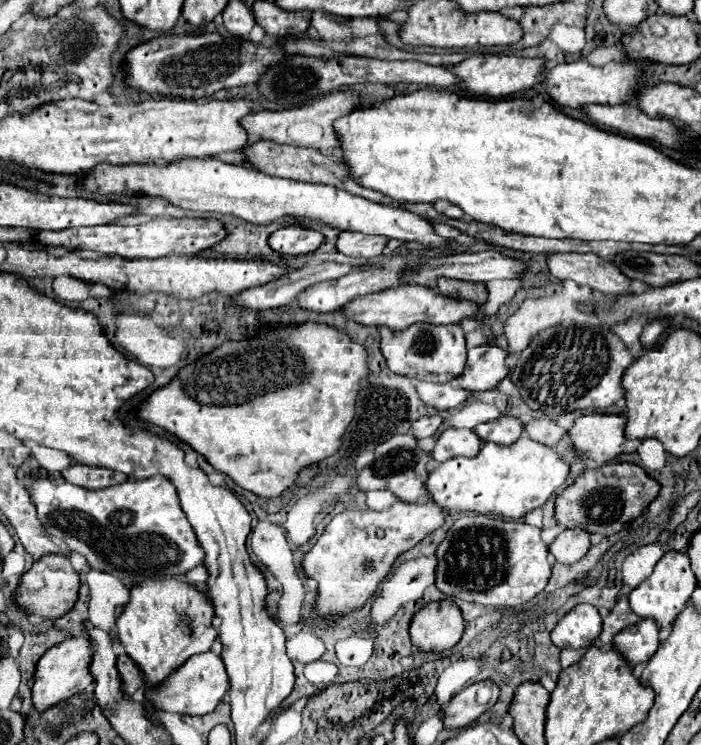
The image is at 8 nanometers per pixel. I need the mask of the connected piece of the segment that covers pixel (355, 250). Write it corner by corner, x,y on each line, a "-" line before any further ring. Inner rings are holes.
342,231
336,241
336,249
348,257
360,257
360,259
376,259
382,255
382,249
386,247
386,237
378,235
364,235
364,233
350,233

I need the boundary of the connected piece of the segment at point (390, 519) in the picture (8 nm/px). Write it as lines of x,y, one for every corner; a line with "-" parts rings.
432,499
426,503
400,501
386,511
344,511
336,515
302,561
306,575
318,583
320,615
348,613
362,607
388,575
396,557
440,529
446,517
448,513

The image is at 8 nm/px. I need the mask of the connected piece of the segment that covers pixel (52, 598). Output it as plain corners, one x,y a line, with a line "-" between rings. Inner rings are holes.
44,555
44,559
34,561
34,565
22,575
20,587
16,591
16,603
24,607
30,615
54,619
54,617
62,617
74,607
78,599
78,589
80,589
80,577
76,569
72,567
70,557
68,555

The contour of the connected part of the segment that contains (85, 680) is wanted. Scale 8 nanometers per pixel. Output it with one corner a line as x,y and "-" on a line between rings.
68,637
62,643
50,647
42,659
38,661
34,685
32,685
32,701
38,711
44,711
48,707
54,707
66,699
70,699
76,693
82,693
90,683
94,683
94,677
90,673
92,663
92,641
90,637

